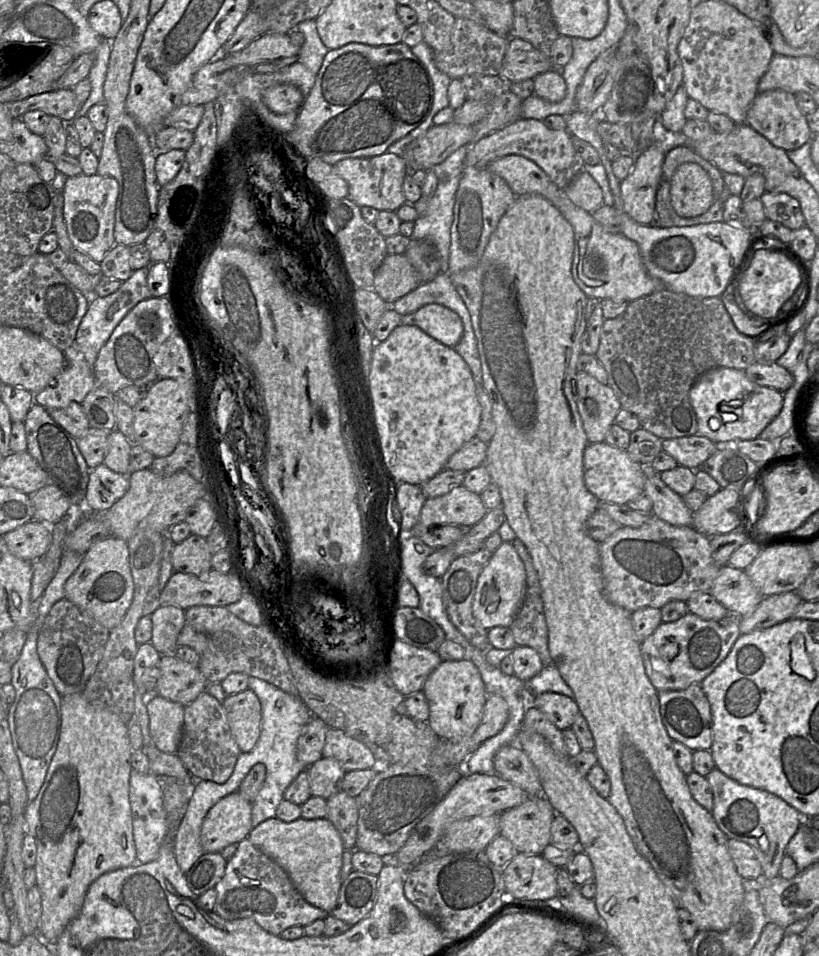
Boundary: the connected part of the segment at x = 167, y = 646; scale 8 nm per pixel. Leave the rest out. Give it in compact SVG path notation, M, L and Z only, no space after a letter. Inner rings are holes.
M160 605L151 615L151 643L160 654L175 654L177 637L184 627L185 610L168 605Z

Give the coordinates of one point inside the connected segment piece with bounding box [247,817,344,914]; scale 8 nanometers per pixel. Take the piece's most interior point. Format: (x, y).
(310, 851)

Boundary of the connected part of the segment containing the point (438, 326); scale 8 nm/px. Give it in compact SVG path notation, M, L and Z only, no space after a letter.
M437 303L426 304L412 315L403 316L402 324L414 324L430 337L454 348L463 336L463 323L453 310Z

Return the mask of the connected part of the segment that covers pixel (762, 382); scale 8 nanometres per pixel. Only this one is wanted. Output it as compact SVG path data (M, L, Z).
M755 361L745 369L748 379L759 386L774 388L782 393L793 384L793 375L776 362Z

